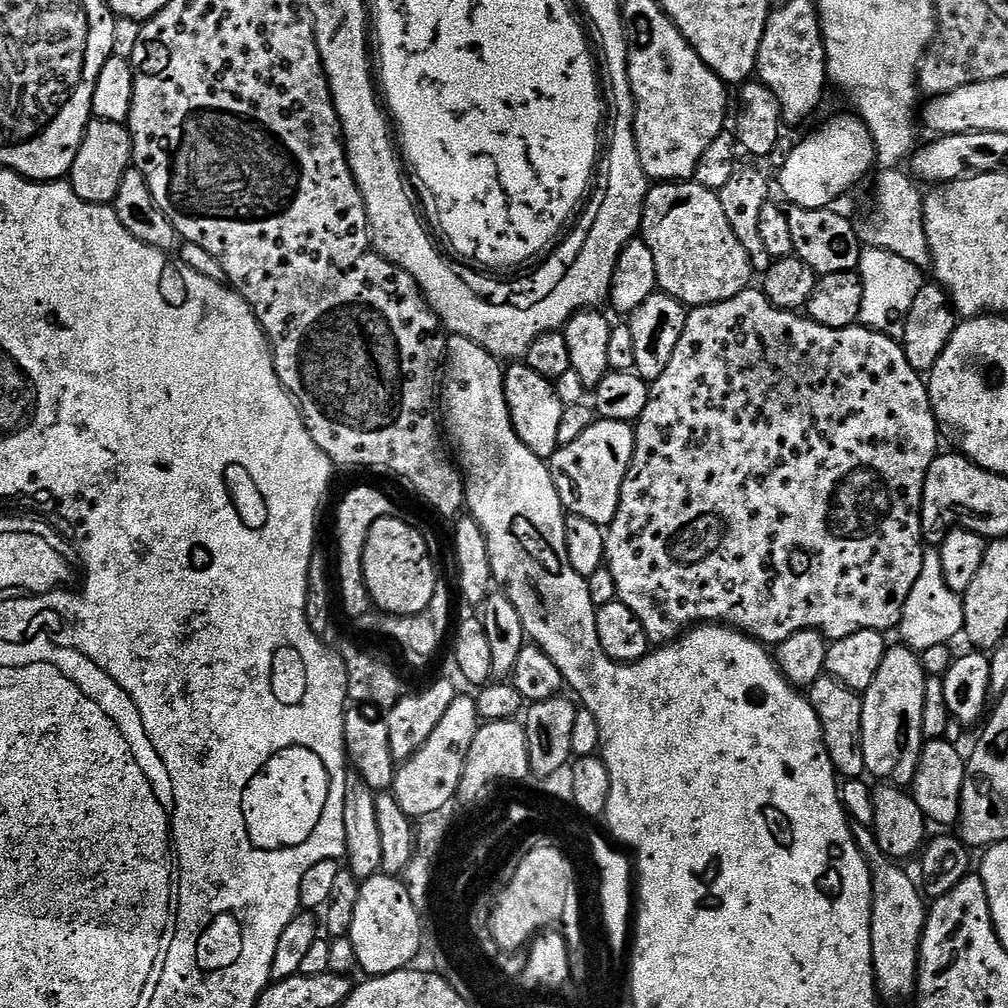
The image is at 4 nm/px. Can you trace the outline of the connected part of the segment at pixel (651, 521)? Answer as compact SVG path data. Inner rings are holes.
M750 286L742 294L734 294L734 298L726 298L726 302L714 302L688 312L682 338L678 338L678 347L674 350L674 358L670 358L666 374L651 381L646 410L642 410L640 419L635 421L634 427L636 429L634 458L630 462L630 470L626 470L626 482L622 482L618 514L614 514L611 524L606 528L604 559L610 574L614 574L618 599L626 606L630 606L634 614L638 614L638 622L642 622L646 630L649 645L671 644L693 626L709 622L737 628L738 631L753 636L765 646L786 642L790 634L798 634L802 630L821 632L824 639L831 642L846 638L858 630L889 630L888 628L895 629L899 625L902 610L906 606L906 598L910 598L910 590L914 590L914 582L918 582L918 574L922 571L922 558L926 551L920 517L922 490L926 474L941 451L940 440L942 441L940 425L936 422L925 377L916 372L914 366L910 366L910 362L906 362L904 345L901 341L891 340L886 334L863 326L850 328L822 326L807 315L774 307L759 287ZM842 484L848 492L840 490L840 494L844 494L838 498L840 500L838 506L842 506L840 514L848 516L848 518L842 516L842 520L846 520L848 524L846 530L848 532L852 530L850 538L862 542L860 546L842 542L820 544L820 540L830 540L826 536L828 534L832 536L832 530L826 528L826 522L820 522L820 518L808 520L808 512L800 514L802 508L806 510L812 510L814 506L822 508L836 490L836 486L842 488ZM800 562L804 564L804 568L816 562L810 568L820 568L820 572L794 570L798 566L802 568Z

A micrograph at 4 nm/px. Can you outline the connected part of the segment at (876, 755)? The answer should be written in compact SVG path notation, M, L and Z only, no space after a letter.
M907 646L899 647L889 647L888 653L882 658L882 666L878 666L878 674L874 674L874 682L870 682L870 686L862 693L862 750L865 769L873 772L877 781L893 786L908 786L918 770L918 758L926 743L922 730L922 710L928 676L919 655Z

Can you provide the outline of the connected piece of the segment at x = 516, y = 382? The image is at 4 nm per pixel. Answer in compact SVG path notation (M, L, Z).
M512 362L504 368L504 393L512 425L518 438L522 438L526 450L538 454L538 458L542 458L545 462L551 460L560 447L558 426L562 422L565 410L556 393L555 383L542 378L542 374L534 374L534 370L530 370L530 366L526 363Z

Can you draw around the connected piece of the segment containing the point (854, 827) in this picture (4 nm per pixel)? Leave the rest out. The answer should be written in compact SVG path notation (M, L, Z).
M857 820L849 821L851 833L854 834L855 844L860 852L867 858L867 864L871 870L872 880L872 966L876 974L876 987L879 995L883 998L896 1000L906 996L911 997L915 993L916 974L919 968L919 953L921 934L924 932L927 907L925 899L915 882L901 869L899 863L889 859L881 847L878 846L877 838L871 827Z

